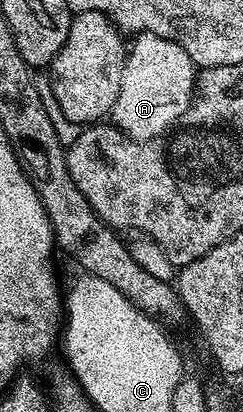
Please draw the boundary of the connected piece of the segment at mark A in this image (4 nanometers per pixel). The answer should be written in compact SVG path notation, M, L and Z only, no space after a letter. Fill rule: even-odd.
M137 34L132 42L123 59L121 88L109 118L128 138L159 140L155 138L190 110L191 99L197 94L197 67L181 44L165 36Z

